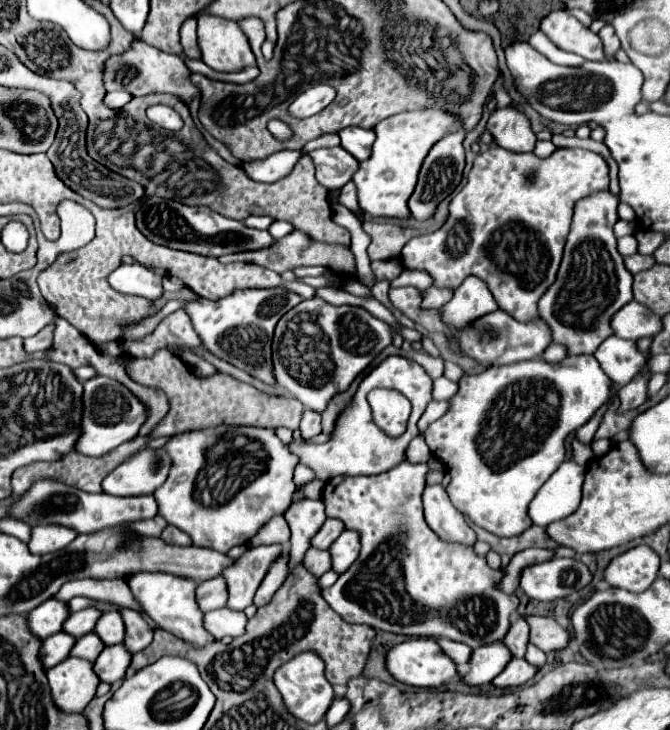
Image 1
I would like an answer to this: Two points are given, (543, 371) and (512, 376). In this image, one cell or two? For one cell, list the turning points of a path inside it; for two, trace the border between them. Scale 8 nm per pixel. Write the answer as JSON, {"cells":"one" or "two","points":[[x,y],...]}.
{"cells":"one","points":[[527,373]]}

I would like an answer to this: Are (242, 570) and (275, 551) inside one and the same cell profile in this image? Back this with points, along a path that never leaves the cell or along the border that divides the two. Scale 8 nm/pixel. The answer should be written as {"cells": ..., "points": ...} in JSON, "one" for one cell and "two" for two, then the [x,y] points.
{"cells":"one","points":[[256,553]]}

